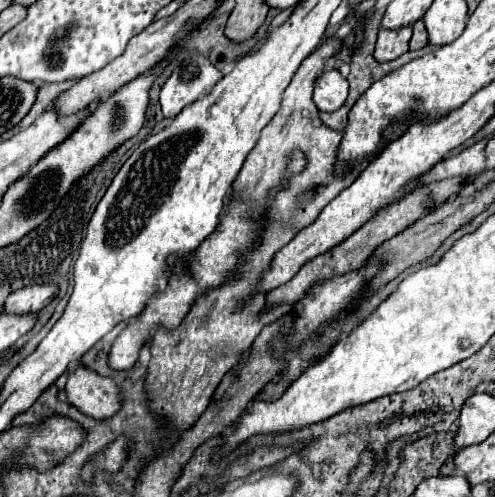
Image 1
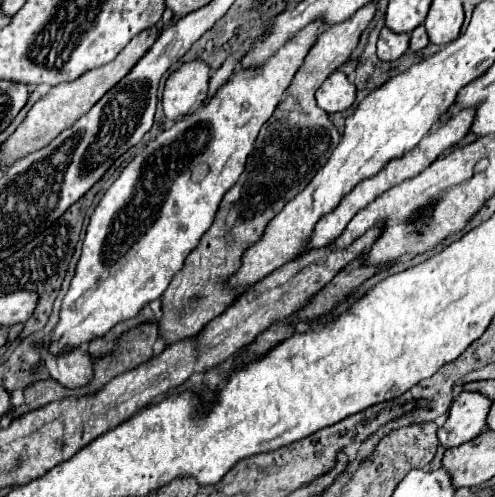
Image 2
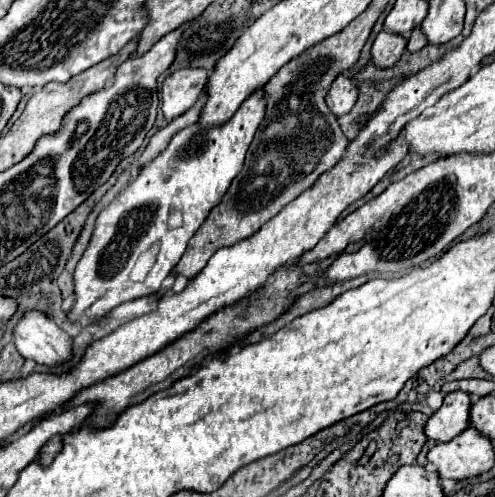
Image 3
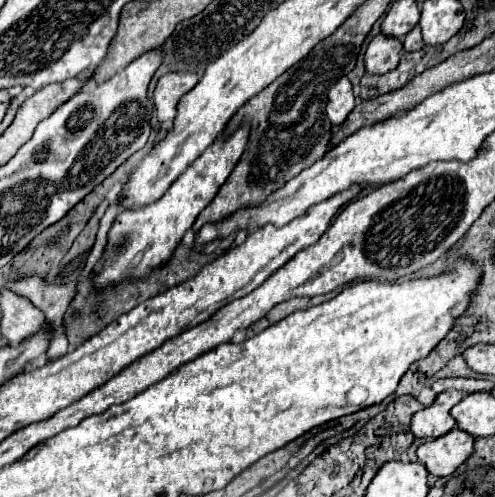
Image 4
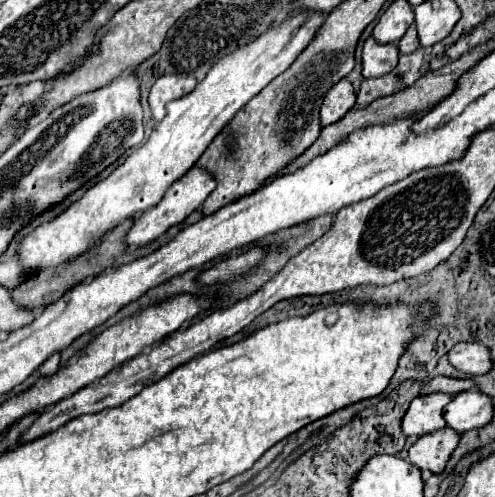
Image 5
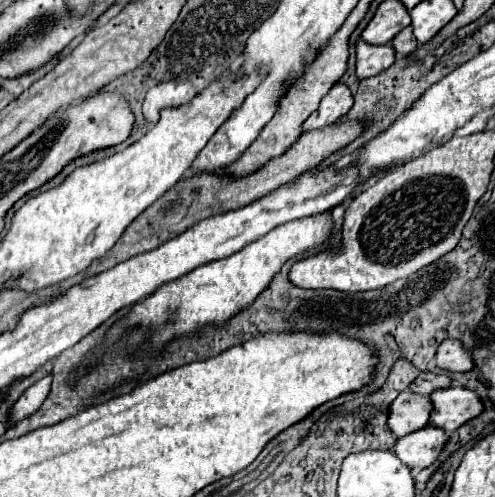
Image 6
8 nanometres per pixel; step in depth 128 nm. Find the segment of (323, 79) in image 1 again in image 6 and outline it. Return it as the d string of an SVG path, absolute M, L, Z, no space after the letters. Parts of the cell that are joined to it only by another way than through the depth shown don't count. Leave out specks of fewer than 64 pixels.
M336 84L330 88L330 92L322 98L318 110L304 122L304 132L308 130L320 130L328 124L338 122L354 104L354 98L344 84Z

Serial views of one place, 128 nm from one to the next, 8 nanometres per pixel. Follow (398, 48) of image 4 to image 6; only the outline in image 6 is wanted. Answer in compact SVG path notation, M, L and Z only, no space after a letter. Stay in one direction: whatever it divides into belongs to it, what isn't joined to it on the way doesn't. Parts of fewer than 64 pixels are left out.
M364 40L356 46L356 76L370 78L380 74L382 70L390 68L394 64L394 48L390 44L386 46L372 46Z

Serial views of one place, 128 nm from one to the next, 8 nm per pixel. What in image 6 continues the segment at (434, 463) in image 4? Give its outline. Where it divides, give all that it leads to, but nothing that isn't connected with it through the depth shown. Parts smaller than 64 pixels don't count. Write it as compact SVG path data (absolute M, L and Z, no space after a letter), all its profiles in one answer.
M430 424L418 432L412 432L400 438L394 446L394 454L406 466L422 470L422 468L428 468L440 456L446 442L448 442L446 432Z

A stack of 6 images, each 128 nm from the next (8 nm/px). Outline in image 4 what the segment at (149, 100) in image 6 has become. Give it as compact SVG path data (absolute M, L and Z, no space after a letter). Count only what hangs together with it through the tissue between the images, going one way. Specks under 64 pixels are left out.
M168 72L164 74L154 90L154 104L158 110L158 120L170 126L176 116L176 106L180 98L198 84L198 74L194 72Z

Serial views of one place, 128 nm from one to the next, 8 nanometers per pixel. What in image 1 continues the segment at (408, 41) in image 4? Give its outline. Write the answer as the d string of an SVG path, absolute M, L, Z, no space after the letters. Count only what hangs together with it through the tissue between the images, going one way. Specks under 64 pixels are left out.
M418 20L418 22L414 22L414 34L412 34L412 40L410 40L410 50L424 48L426 44L428 44L428 34L426 34L424 22Z

